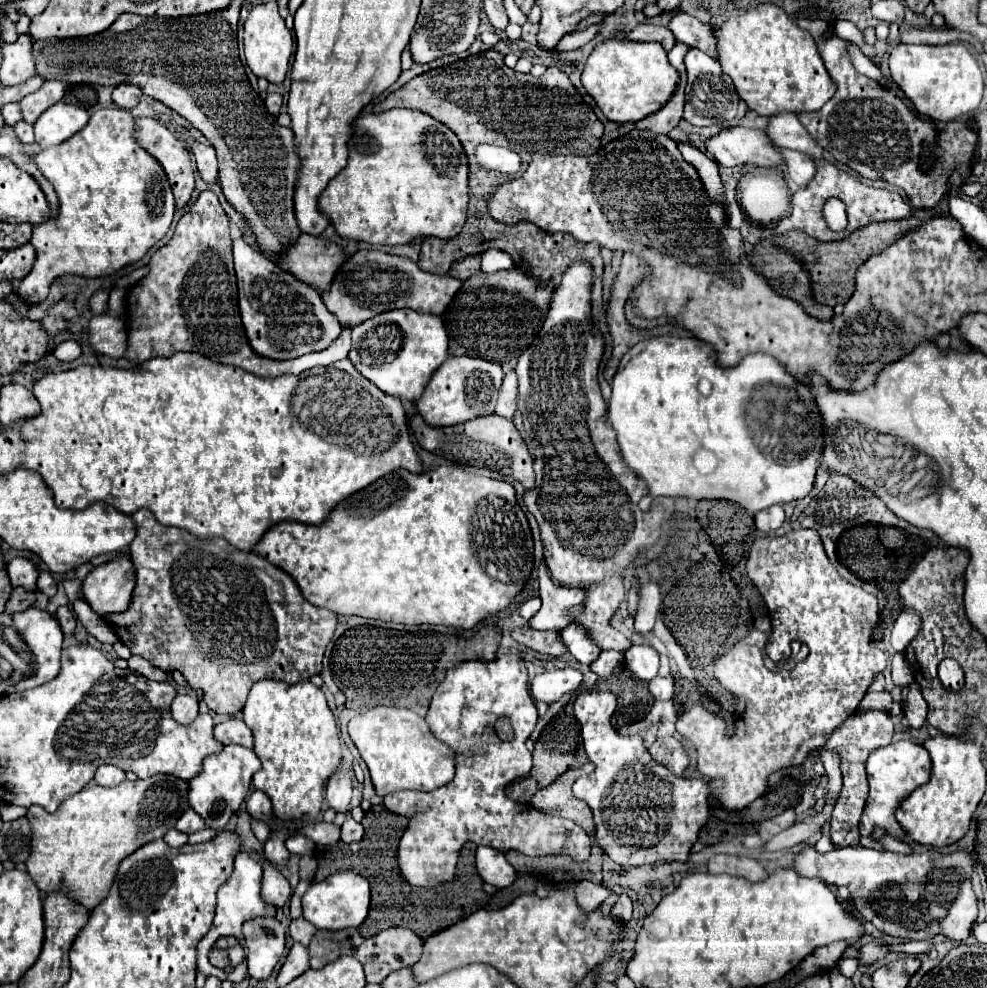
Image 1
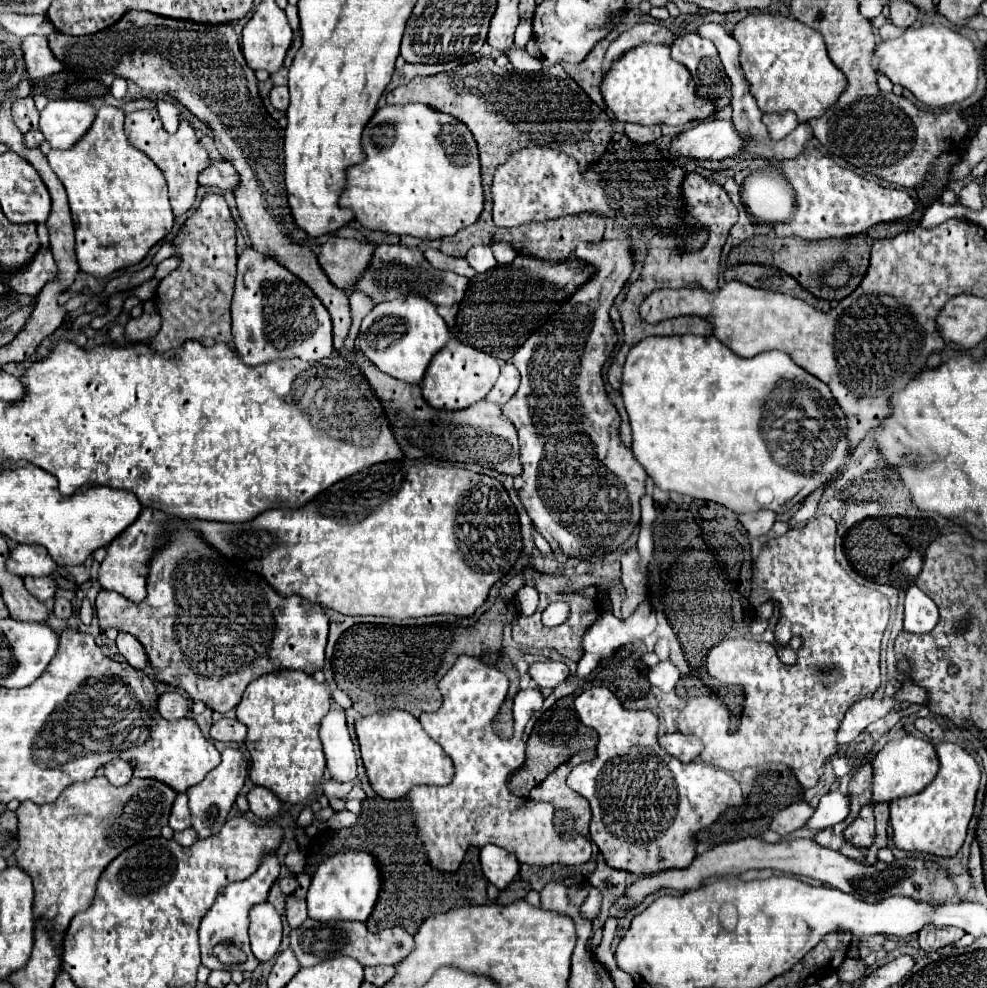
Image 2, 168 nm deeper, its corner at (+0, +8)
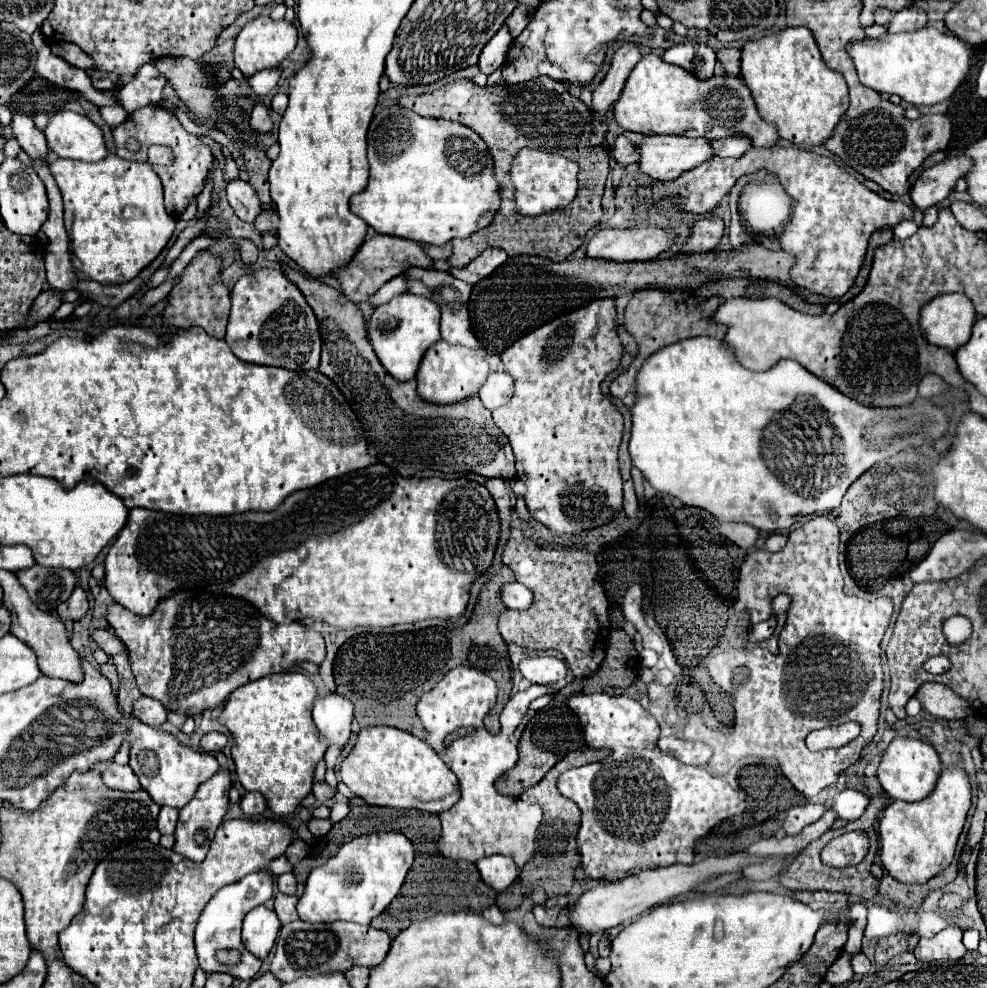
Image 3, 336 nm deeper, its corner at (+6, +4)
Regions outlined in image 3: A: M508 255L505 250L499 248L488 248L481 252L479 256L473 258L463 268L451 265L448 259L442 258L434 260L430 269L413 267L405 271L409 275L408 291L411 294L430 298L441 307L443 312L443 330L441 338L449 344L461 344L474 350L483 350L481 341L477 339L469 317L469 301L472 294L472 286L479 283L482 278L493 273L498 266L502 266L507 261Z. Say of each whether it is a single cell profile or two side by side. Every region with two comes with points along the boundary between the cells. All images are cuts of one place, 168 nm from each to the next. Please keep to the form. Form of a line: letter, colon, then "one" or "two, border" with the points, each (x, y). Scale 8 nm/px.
A: two, border (430, 269), (449, 272), (471, 286)

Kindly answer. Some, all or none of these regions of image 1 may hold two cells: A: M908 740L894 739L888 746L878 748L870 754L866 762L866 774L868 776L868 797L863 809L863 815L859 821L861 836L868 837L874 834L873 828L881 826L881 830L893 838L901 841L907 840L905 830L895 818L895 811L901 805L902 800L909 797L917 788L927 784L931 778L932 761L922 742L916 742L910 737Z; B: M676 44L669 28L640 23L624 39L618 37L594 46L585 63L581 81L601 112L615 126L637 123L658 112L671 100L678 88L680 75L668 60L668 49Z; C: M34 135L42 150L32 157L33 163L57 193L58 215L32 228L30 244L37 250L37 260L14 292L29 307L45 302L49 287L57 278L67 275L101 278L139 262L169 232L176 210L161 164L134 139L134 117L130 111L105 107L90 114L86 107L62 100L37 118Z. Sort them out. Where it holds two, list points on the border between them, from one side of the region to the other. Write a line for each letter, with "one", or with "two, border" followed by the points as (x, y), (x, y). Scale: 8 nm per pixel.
A: one
B: two, border (623, 39), (657, 41), (667, 49)
C: two, border (91, 114), (88, 122), (68, 139), (42, 149)

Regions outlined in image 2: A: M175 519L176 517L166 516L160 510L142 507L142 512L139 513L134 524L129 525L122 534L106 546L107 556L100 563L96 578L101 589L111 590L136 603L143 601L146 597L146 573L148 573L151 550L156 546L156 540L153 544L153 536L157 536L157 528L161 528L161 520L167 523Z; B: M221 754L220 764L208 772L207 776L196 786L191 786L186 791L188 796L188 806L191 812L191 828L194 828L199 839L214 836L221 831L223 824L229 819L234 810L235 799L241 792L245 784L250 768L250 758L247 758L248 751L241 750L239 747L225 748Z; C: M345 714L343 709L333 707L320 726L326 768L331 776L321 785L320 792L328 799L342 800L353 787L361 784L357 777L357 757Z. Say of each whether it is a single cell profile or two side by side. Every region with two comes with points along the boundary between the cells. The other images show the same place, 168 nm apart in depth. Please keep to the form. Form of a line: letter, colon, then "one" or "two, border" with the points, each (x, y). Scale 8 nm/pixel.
A: one
B: one
C: two, border (356, 777), (342, 782), (331, 778)

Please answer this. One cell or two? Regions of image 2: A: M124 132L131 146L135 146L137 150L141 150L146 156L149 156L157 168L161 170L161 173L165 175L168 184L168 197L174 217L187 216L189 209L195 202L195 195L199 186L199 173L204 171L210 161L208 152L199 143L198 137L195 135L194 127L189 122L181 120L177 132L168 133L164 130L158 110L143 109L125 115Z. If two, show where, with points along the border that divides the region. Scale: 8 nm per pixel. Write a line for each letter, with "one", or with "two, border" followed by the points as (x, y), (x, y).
A: one

